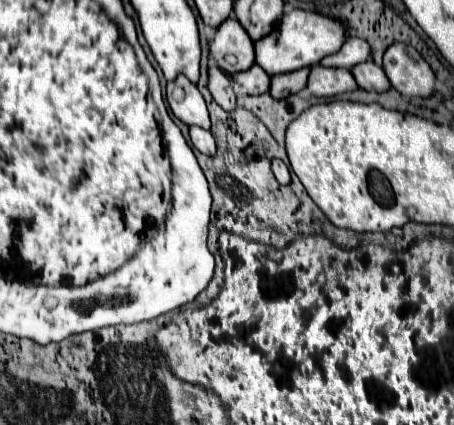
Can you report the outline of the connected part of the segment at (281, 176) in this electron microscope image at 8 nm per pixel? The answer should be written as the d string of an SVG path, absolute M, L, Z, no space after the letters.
M274 159L272 161L272 171L274 171L274 177L276 177L276 181L280 183L280 185L290 185L290 171L288 171L288 167L284 165L284 161L280 161L280 159Z

